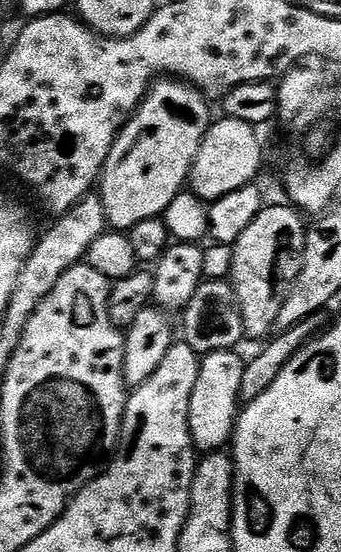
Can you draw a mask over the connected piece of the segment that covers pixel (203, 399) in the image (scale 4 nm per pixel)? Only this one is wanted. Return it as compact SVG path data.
M233 350L201 356L200 377L196 377L196 389L192 389L192 401L188 405L188 425L199 452L223 450L234 438L240 414L240 381L244 381L247 364L247 360L241 359L238 354L237 350Z

